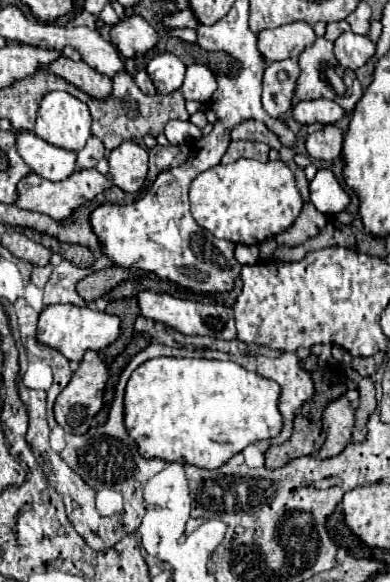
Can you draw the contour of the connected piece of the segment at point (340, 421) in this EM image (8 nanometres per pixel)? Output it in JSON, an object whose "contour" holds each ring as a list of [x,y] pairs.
{"contour":[[[347,391],[343,397],[327,405],[323,413],[323,429],[327,433],[327,441],[321,447],[321,459],[339,455],[351,443],[357,407],[359,407],[357,391]]]}

